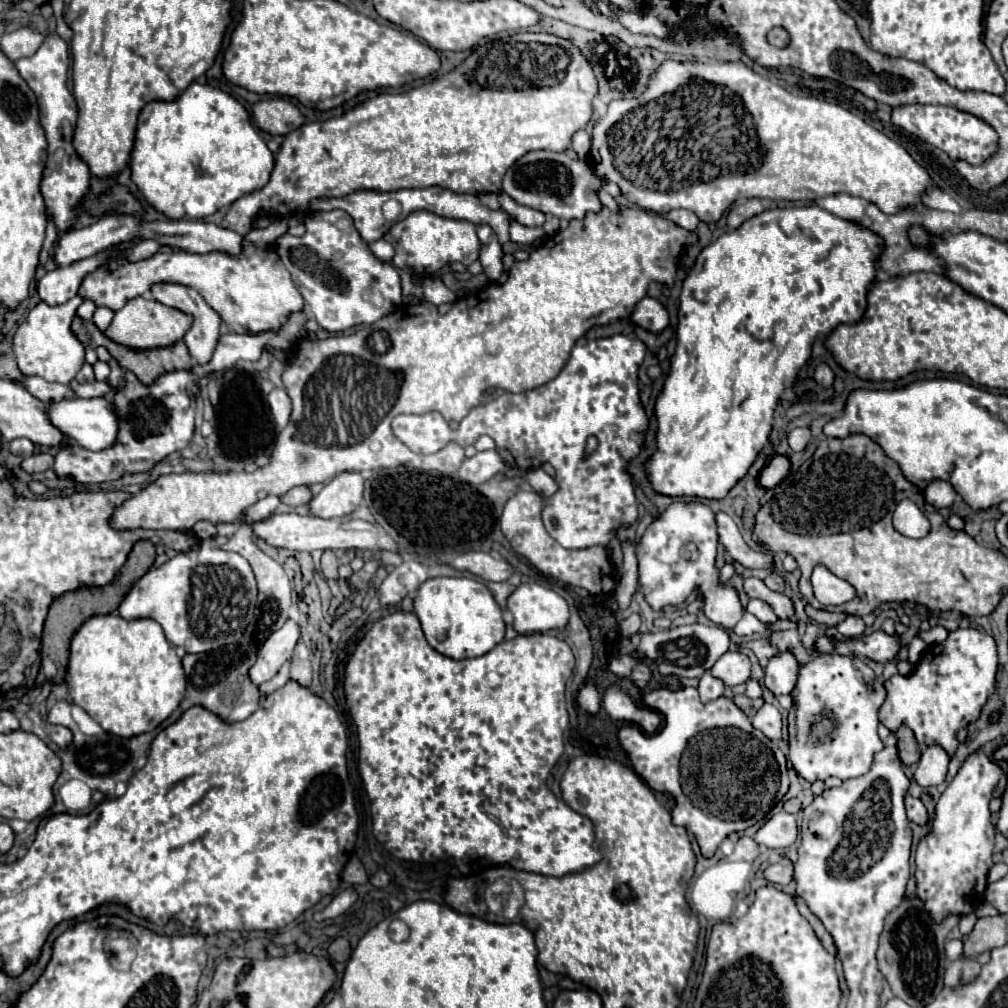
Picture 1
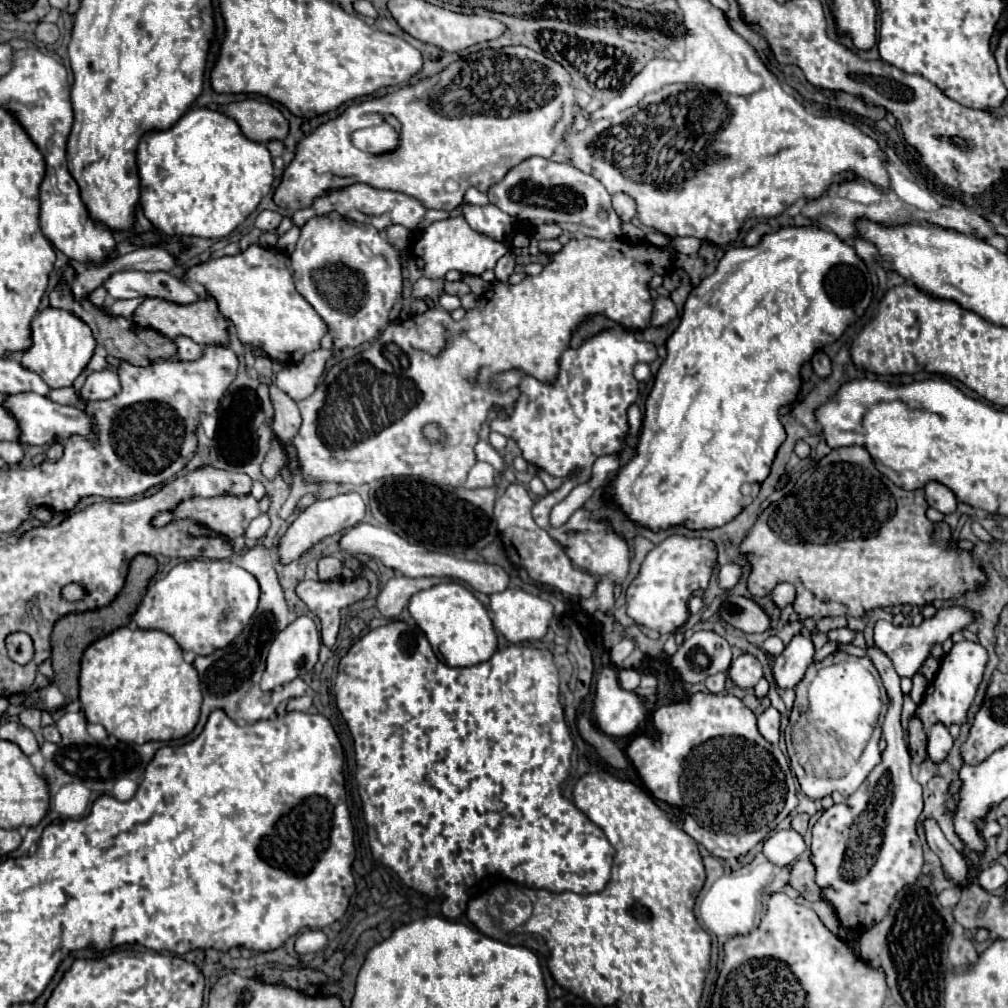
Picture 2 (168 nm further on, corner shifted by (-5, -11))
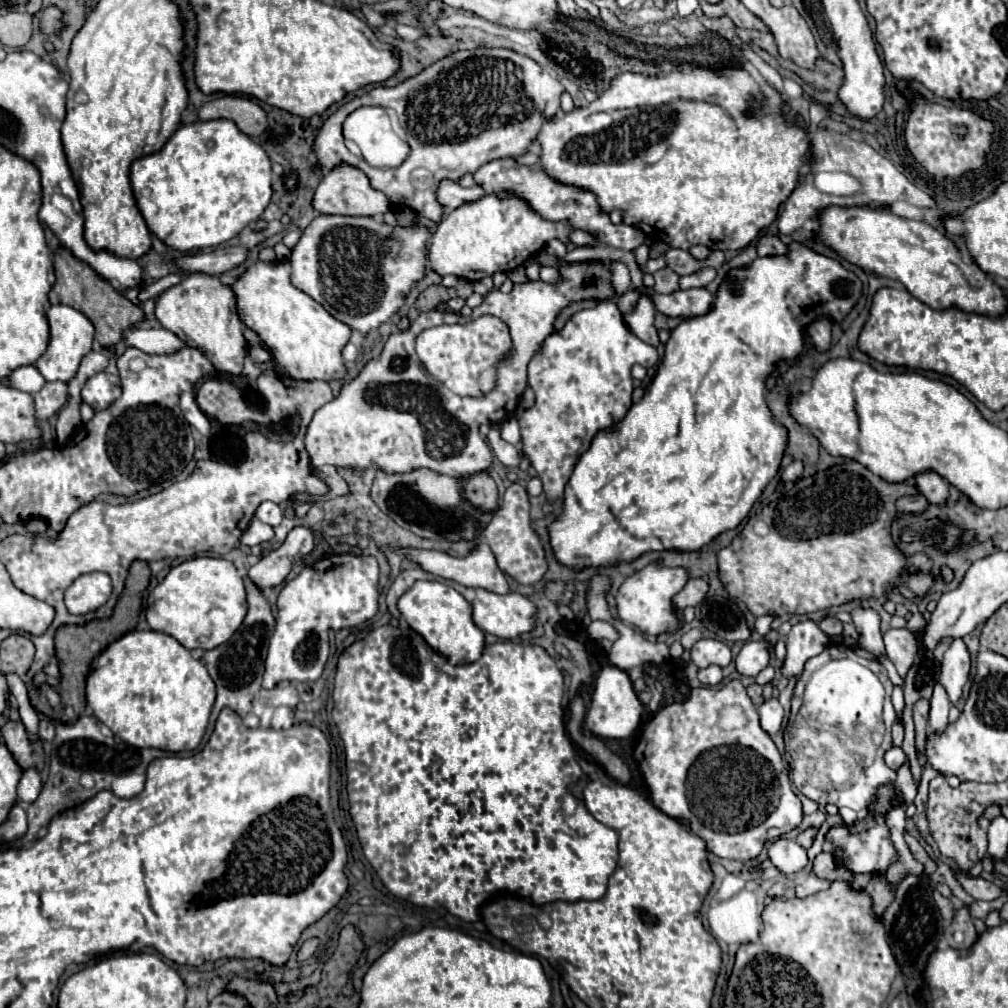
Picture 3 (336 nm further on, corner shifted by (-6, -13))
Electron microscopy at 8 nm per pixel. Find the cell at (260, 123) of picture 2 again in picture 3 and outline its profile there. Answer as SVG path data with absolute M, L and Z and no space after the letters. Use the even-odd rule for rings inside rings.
M222 96L206 102L198 110L198 120L232 120L246 136L260 136L266 130L266 112L252 100L240 96Z

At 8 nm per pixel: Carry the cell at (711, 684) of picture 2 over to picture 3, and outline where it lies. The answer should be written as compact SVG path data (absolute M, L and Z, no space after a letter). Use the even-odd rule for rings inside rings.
M708 666L708 668L700 668L698 670L698 680L706 686L714 686L722 680L722 668L720 666Z

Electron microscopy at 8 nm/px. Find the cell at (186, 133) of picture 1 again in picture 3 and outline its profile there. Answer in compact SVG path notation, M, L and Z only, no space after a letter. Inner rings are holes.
M208 120L180 126L166 146L132 164L130 184L136 206L144 216L152 234L156 234L168 248L190 252L198 248L214 248L260 220L272 196L272 164L268 154L252 142L230 120Z

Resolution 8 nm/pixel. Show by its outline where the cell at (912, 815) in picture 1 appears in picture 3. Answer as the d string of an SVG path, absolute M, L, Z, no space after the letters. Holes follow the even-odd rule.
M954 872L956 880L960 882L960 886L974 898L974 900L994 900L998 896L1004 894L1002 888L994 886L992 882L986 882L984 878L972 878L968 874L962 872Z

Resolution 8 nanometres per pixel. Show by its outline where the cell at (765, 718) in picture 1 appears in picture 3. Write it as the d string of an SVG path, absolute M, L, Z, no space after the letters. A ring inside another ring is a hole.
M770 698L770 700L764 700L764 704L758 708L758 714L760 714L760 724L762 728L774 736L778 730L780 730L780 724L782 724L782 706L778 702L778 698Z

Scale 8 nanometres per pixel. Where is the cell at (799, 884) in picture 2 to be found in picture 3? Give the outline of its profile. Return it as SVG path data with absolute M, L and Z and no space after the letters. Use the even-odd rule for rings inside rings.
M820 852L814 860L814 870L812 870L816 876L828 880L828 882L834 882L834 880L846 880L852 884L852 878L854 878L854 872L846 870L844 866L836 864L836 858L834 858L834 852Z

